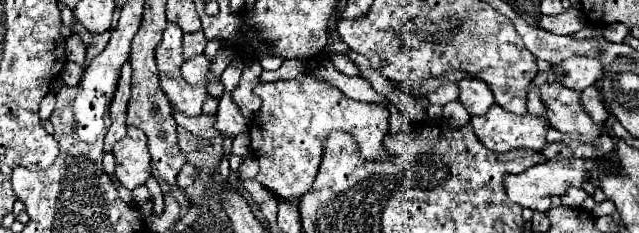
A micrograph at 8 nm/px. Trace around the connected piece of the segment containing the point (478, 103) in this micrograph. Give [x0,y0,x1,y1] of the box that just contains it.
[458,78,494,116]

